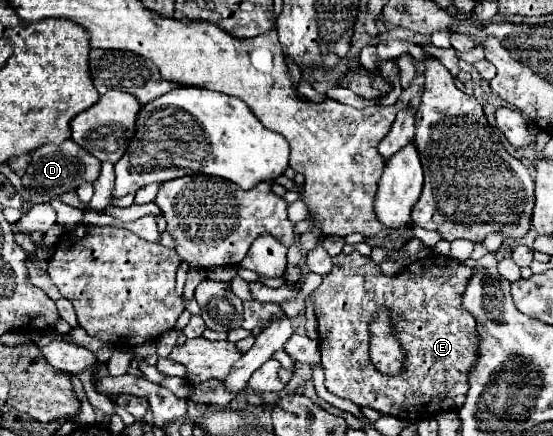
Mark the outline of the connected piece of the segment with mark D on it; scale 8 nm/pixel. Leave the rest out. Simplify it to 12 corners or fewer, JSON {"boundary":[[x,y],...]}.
{"boundary":[[69,138],[31,154],[23,188],[61,196],[101,162]]}

